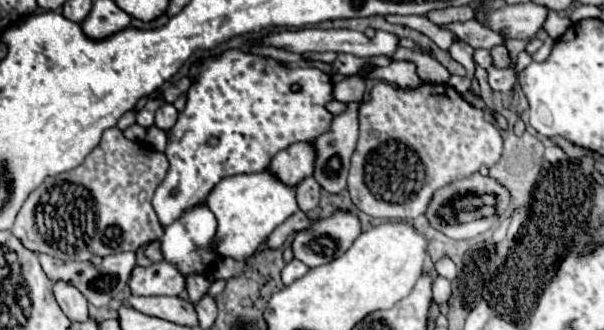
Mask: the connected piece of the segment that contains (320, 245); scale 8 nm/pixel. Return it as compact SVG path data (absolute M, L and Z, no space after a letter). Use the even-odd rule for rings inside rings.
M335 209L327 219L299 231L293 239L293 251L295 257L307 267L319 267L341 257L353 245L359 233L359 217L351 211Z

